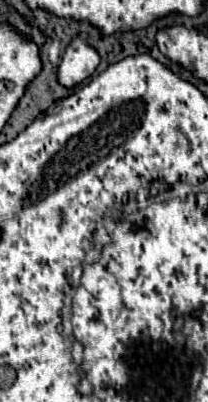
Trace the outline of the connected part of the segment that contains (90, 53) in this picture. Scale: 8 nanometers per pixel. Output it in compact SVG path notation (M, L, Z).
M76 36L70 46L66 48L62 62L58 66L58 80L60 84L72 88L92 76L96 66L100 64L100 54L94 46L88 44L82 36Z

